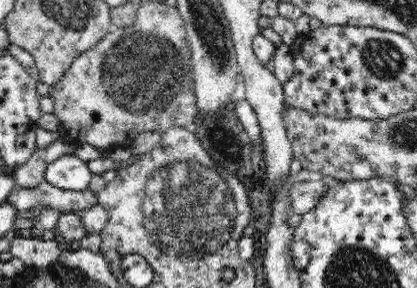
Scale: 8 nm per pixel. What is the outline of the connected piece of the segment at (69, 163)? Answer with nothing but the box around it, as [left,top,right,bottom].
[44,154,92,190]

